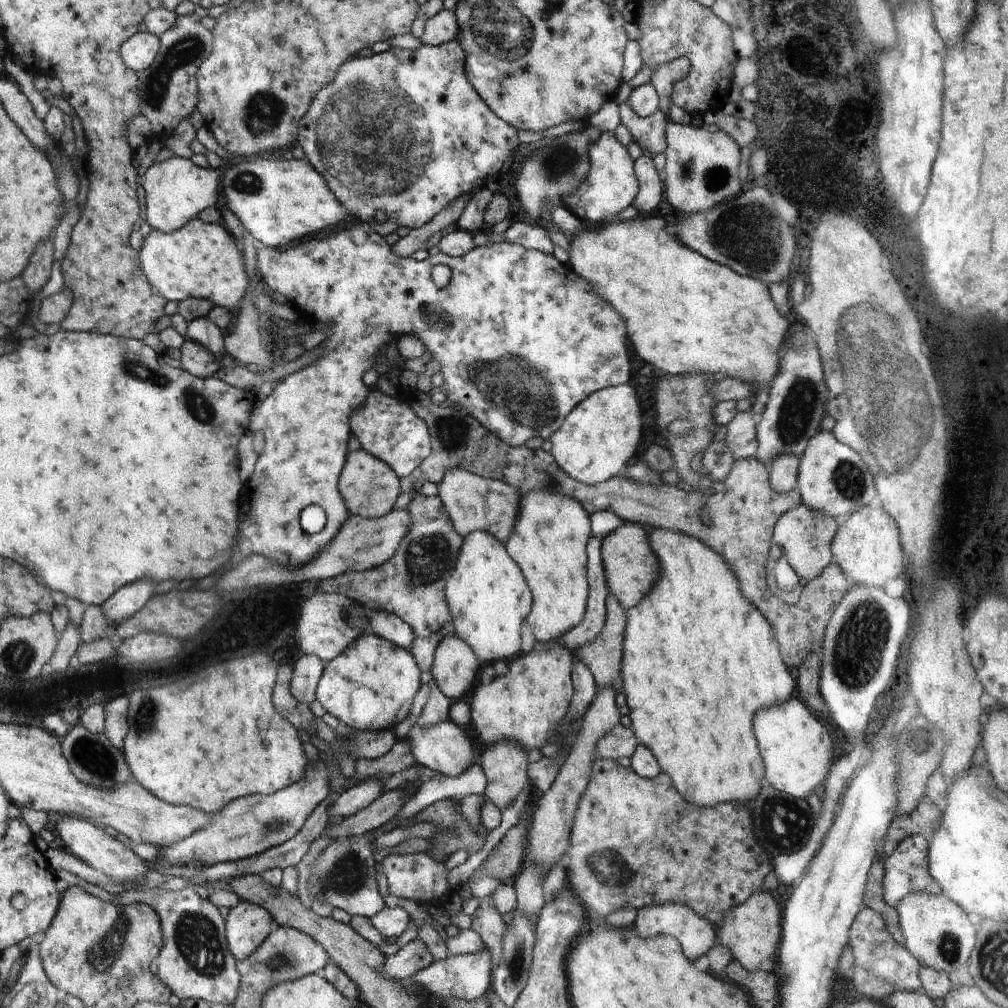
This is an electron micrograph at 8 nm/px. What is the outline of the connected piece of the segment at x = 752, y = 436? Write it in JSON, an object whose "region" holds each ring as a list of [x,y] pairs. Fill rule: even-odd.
{"region":[[[737,412],[736,416],[728,422],[724,444],[730,450],[734,459],[755,459],[758,442],[756,442],[756,423],[753,421],[752,412]]]}

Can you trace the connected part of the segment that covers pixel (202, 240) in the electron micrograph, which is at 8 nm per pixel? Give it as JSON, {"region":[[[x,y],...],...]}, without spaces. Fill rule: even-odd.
{"region":[[[197,216],[171,233],[152,229],[144,238],[140,260],[147,279],[166,300],[180,302],[188,297],[206,299],[212,301],[214,306],[227,308],[236,318],[241,300],[251,283],[244,269],[243,251],[240,246],[224,226],[218,223],[205,223]]]}

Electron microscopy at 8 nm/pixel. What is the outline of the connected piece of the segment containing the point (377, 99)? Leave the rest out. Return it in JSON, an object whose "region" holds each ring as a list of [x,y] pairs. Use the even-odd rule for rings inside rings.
{"region":[[[458,39],[440,46],[423,45],[416,50],[391,47],[386,52],[374,53],[370,58],[356,58],[354,56],[339,66],[335,79],[315,94],[306,114],[299,120],[296,144],[302,146],[310,166],[324,177],[328,188],[350,215],[370,224],[384,238],[388,234],[396,233],[398,228],[420,228],[420,226],[431,222],[458,196],[470,194],[483,187],[486,177],[498,175],[507,158],[512,156],[520,146],[518,130],[493,114],[484,100],[480,99],[474,86],[470,84],[469,76],[465,70],[465,60],[466,54]],[[379,212],[384,212],[384,216],[386,216],[383,222],[376,222],[376,214]]]}

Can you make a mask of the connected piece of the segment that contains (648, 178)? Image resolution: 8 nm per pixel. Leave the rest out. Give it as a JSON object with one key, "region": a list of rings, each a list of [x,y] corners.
{"region":[[[644,154],[634,161],[633,168],[639,186],[633,206],[644,215],[658,208],[662,201],[663,182],[660,180],[653,158],[649,154]]]}

